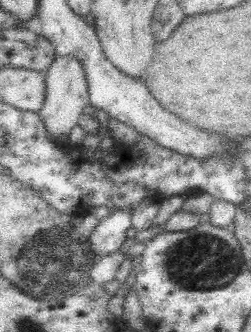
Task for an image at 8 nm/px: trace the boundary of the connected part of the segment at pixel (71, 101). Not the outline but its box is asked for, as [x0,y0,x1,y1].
[38,55,90,143]

